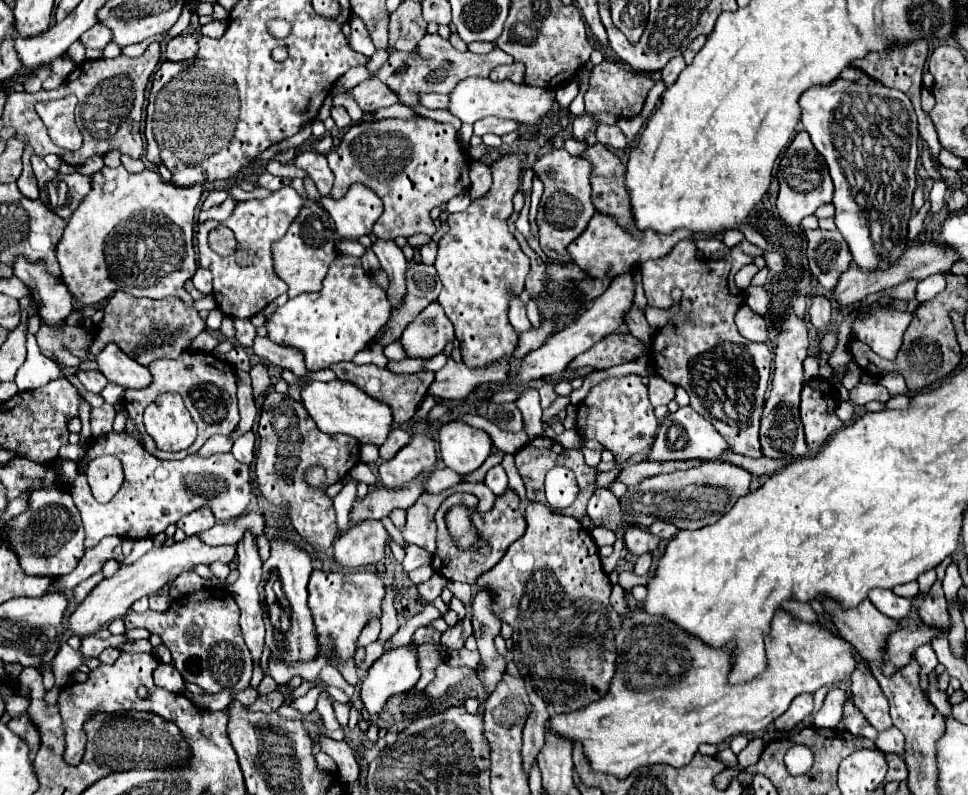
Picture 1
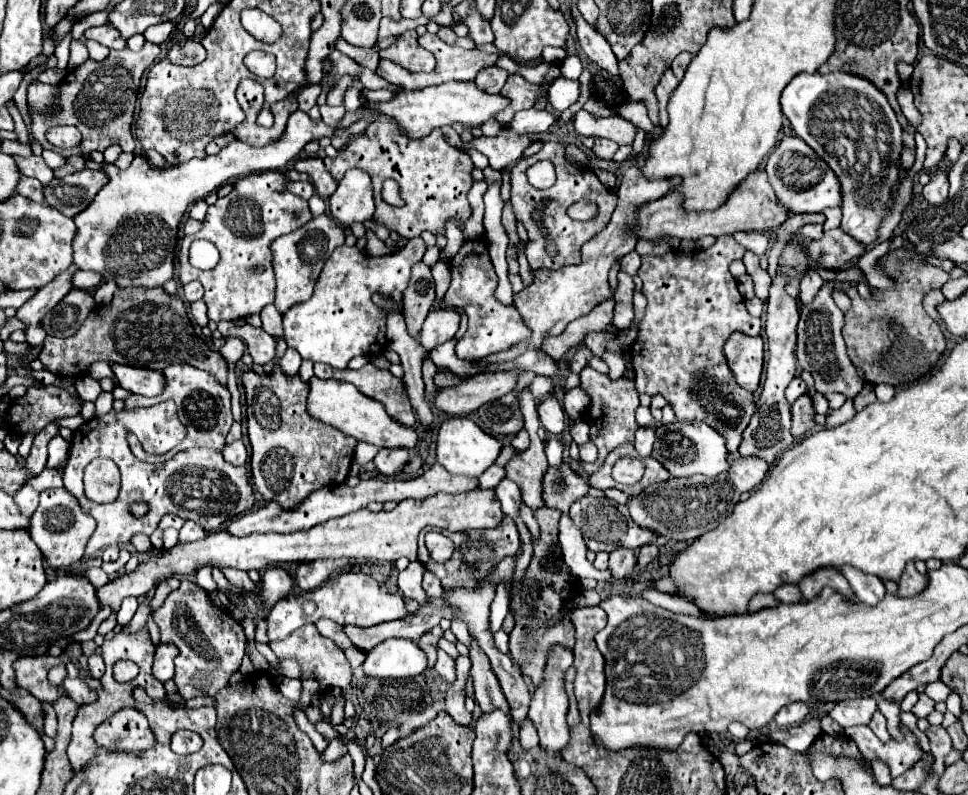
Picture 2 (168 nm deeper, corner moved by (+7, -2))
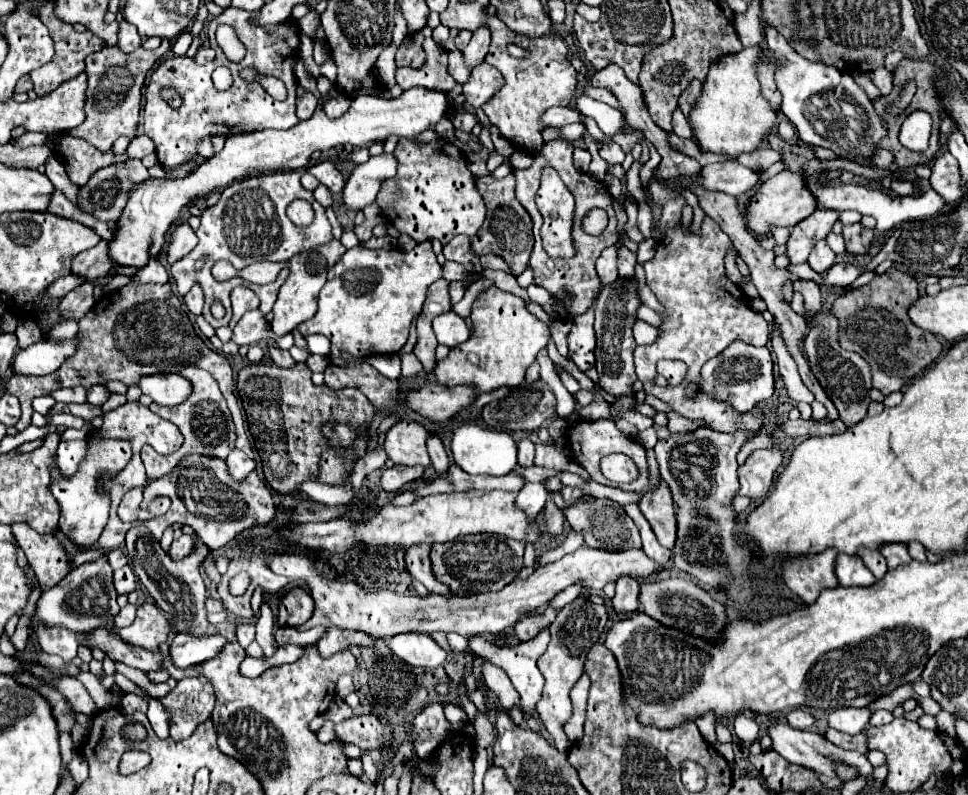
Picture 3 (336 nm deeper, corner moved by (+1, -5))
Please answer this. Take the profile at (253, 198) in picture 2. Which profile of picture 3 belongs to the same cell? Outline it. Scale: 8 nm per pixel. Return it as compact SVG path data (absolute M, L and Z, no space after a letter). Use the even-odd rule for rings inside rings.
M269 172L269 174L259 174L259 176L251 176L251 178L243 178L239 182L233 182L231 186L227 186L221 196L219 196L219 202L213 206L213 208L205 208L201 212L201 226L197 230L197 238L199 238L199 244L195 246L193 252L189 252L185 258L181 258L177 264L171 266L169 274L173 276L175 284L177 284L177 292L181 296L185 296L191 286L195 282L199 282L199 286L203 288L203 294L205 294L205 306L203 306L203 318L213 326L213 328L221 328L221 326L227 326L229 320L231 320L231 300L229 300L229 294L235 286L239 284L245 284L247 288L251 288L259 300L261 300L261 306L259 310L263 314L269 314L275 300L277 300L277 292L281 288L281 284L287 280L289 276L289 268L283 268L277 276L277 280L273 284L265 284L265 286L259 286L259 284L251 284L251 282L245 282L243 278L233 278L233 280L227 280L227 282L217 282L213 276L211 276L211 266L217 262L217 260L229 260L237 270L253 264L253 262L263 262L263 260L269 260L269 262L289 262L293 256L305 252L305 250L313 250L321 244L327 244L333 240L331 236L331 224L325 216L325 208L313 198L313 192L305 190L301 186L301 172ZM295 198L303 198L307 202L313 204L313 210L315 210L315 220L309 224L309 226L295 226L285 210L287 206L295 200ZM205 258L205 264L201 270L195 270L195 262ZM213 300L221 300L227 314L225 318L221 320L215 320L211 316L211 302Z

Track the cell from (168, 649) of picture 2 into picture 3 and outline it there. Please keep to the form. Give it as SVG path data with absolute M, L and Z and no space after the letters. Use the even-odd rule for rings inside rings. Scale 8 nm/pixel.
M177 634L171 642L171 656L175 666L193 666L215 658L225 644L227 640L219 634L201 638L195 638L193 634Z

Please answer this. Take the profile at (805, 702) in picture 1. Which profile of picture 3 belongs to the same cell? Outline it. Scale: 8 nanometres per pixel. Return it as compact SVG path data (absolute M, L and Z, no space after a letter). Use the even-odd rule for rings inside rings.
M803 708L791 710L787 714L787 724L793 726L793 728L797 728L797 730L809 730L813 726L813 722L815 722L815 718L807 710L803 710Z

